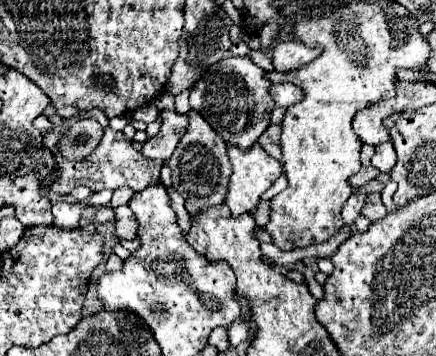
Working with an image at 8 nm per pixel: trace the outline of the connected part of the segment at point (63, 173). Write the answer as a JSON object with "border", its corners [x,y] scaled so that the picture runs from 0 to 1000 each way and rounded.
{"border":[[[248,346],[234,351],[239,362],[239,379],[234,379],[234,396],[229,407],[220,413],[220,424],[197,441],[193,452],[156,452],[147,447],[133,419],[115,424],[128,463],[124,463],[124,480],[119,492],[101,497],[96,508],[96,525],[106,537],[119,537],[128,548],[156,548],[170,525],[179,520],[197,520],[206,525],[211,537],[229,537],[229,531],[266,531],[266,525],[280,525],[280,520],[294,520],[303,525],[307,537],[326,537],[330,525],[344,525],[344,520],[358,520],[367,514],[367,475],[372,475],[372,458],[362,447],[330,447],[330,435],[321,424],[312,424],[303,413],[303,396],[294,396],[284,385],[280,368],[261,368],[252,362]]]}

